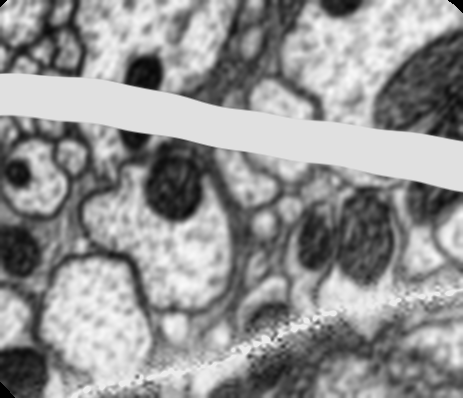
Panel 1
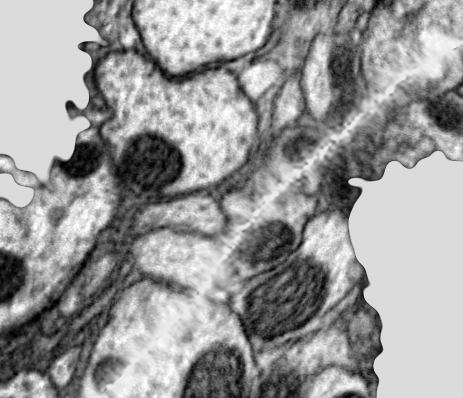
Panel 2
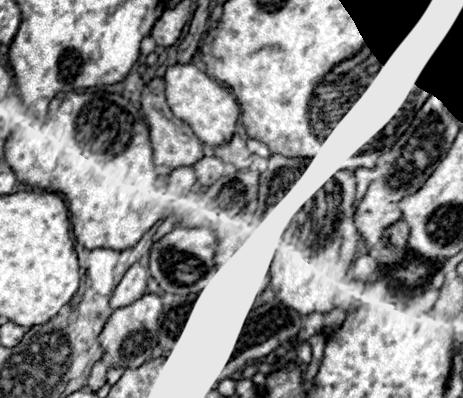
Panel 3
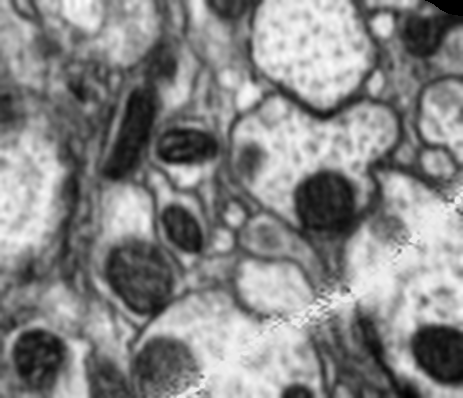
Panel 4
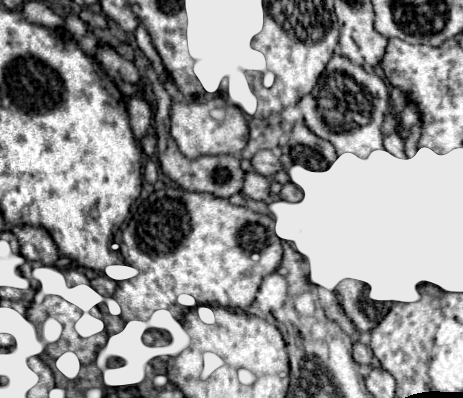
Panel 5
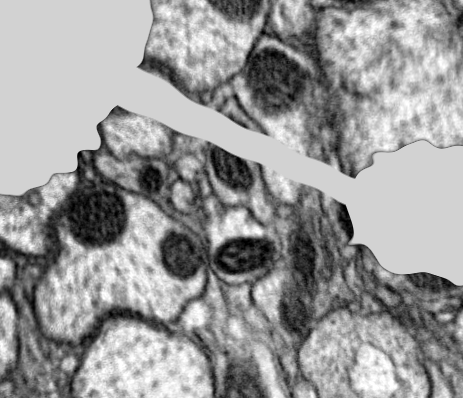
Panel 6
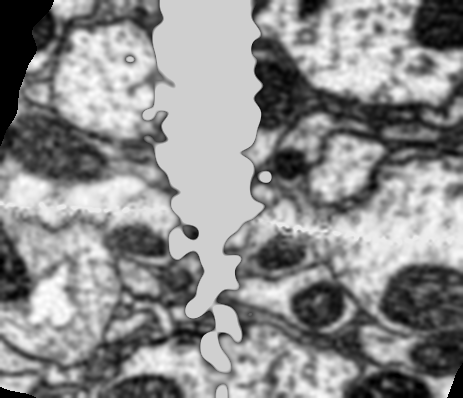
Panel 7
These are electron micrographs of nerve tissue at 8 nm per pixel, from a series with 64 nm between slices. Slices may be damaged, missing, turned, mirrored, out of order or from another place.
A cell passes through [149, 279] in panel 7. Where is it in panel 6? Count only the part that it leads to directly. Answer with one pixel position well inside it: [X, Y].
[321, 304]

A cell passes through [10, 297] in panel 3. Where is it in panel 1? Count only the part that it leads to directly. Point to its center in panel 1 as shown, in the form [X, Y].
[92, 314]

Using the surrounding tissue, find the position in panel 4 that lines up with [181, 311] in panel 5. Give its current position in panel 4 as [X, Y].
[340, 114]

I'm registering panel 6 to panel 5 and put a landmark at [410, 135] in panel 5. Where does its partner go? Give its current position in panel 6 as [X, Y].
[344, 128]

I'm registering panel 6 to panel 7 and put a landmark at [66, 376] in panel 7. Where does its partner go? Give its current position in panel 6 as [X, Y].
[430, 338]

